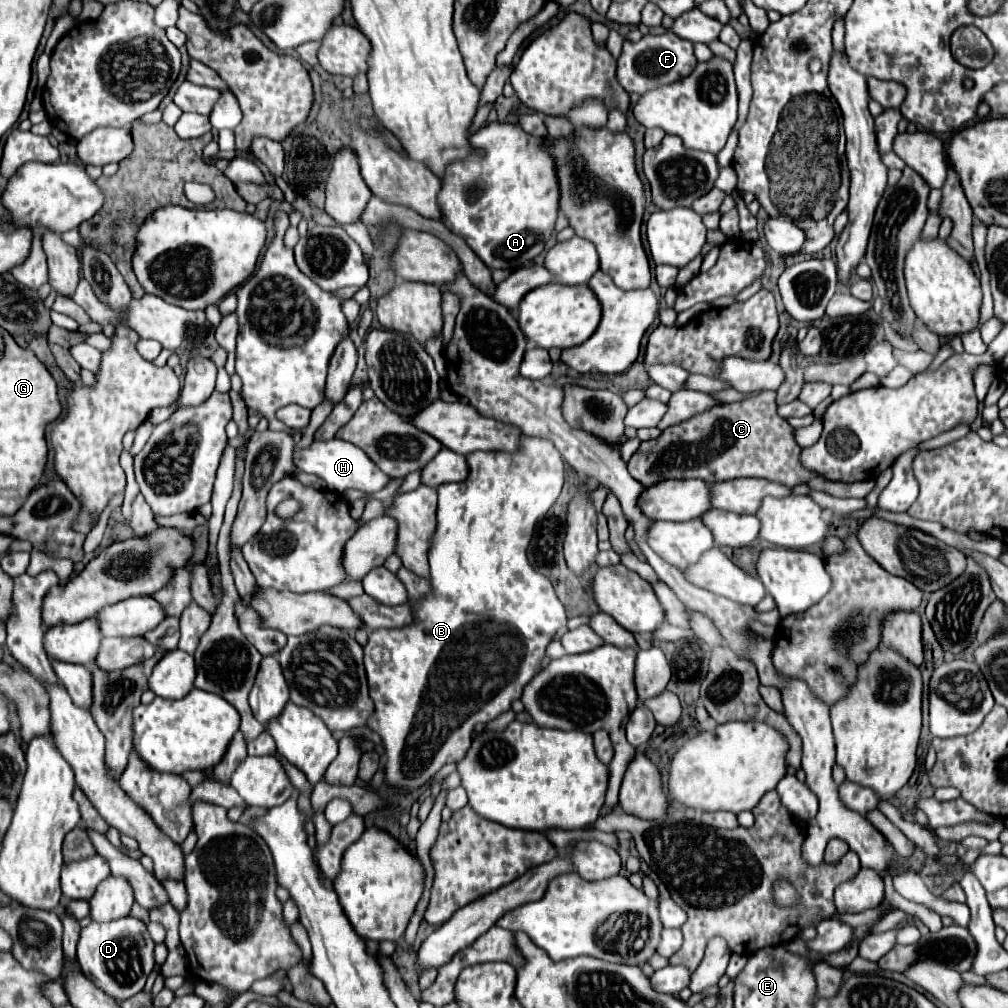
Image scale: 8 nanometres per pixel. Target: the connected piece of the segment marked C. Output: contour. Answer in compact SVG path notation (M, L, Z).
M747 398L733 406L715 406L689 422L667 428L657 440L643 442L629 460L629 474L643 486L653 486L669 478L699 478L715 484L755 476L791 488L815 476L801 466L799 452L793 428L777 414L775 398Z

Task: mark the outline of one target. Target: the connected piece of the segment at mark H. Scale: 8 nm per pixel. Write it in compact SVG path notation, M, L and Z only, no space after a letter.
M327 440L327 442L313 442L311 446L295 452L293 456L295 468L307 474L317 474L319 478L323 478L327 482L327 488L333 492L343 492L343 490L361 490L365 494L373 494L383 490L389 484L389 476L381 474L381 470L377 470L377 466L373 464L373 460L357 446L345 442L345 440Z

